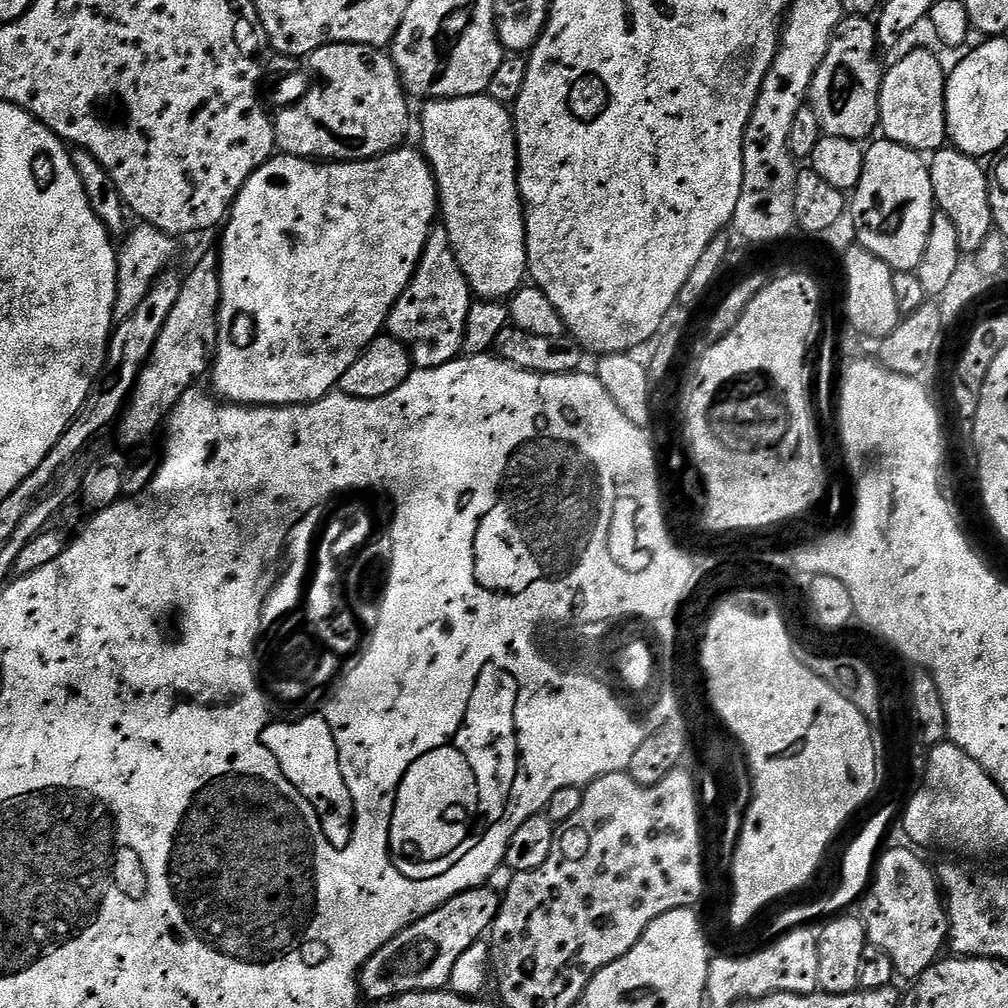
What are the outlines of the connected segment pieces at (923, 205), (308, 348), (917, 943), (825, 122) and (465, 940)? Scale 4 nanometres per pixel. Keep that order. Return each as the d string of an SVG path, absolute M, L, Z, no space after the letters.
M885 138L878 140L877 144L867 145L862 178L850 196L850 220L852 216L852 224L856 227L855 243L870 250L870 254L882 258L882 262L886 262L886 266L890 266L893 272L916 272L925 253L933 213L937 211L930 164L914 149Z
M409 146L392 149L391 152L369 160L347 162L317 162L303 156L273 155L271 160L254 170L242 186L223 225L224 237L220 240L220 307L218 331L214 341L214 363L210 368L210 381L221 401L249 406L279 406L281 404L313 404L339 385L342 374L354 366L354 362L366 350L374 337L385 331L388 315L406 290L416 273L422 250L438 220L438 193L436 176L428 165L423 151L416 152Z
M892 848L877 862L876 868L874 864L874 875L867 885L866 895L862 900L862 905L864 904L862 919L868 928L869 941L890 954L897 977L905 976L908 982L912 982L941 959L940 951L946 948L949 939L948 909L937 873L918 853L911 852L916 850L908 848Z
M845 15L840 25L834 30L830 50L826 50L826 58L822 58L822 66L812 79L812 85L808 91L807 103L818 114L821 133L834 138L850 138L857 142L869 139L872 131L880 128L879 92L882 90L882 82L886 71L885 65L880 65L881 46L876 38L876 25L867 16Z
M481 886L459 892L457 896L447 900L442 907L435 908L397 936L390 938L390 942L386 942L386 946L375 952L360 969L358 979L361 993L367 999L369 996L373 1002L379 1002L392 1000L396 996L405 996L411 992L439 992L447 989L451 985L452 971L458 958L462 958L462 954L466 954L470 946L474 946L489 935L492 924L496 921L496 915L500 912L501 899L501 893L495 892L492 886Z

